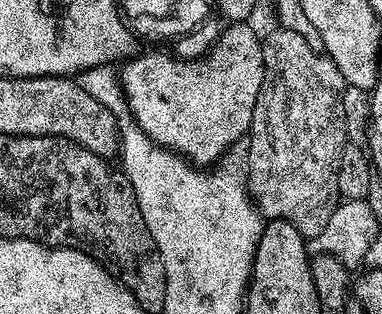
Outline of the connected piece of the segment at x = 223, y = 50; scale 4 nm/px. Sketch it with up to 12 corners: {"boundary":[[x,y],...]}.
{"boundary":[[264,43],[127,59],[141,132],[200,168],[251,130]]}

